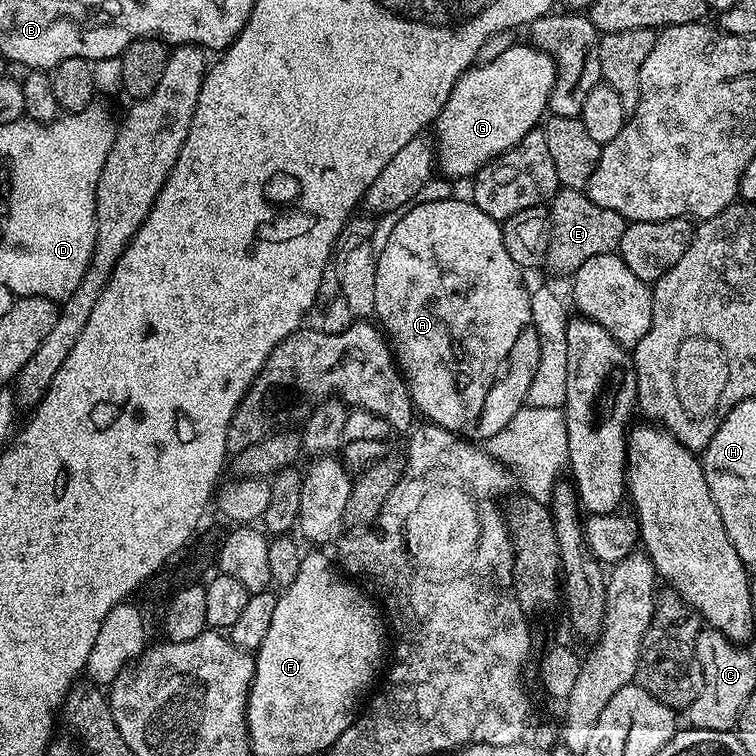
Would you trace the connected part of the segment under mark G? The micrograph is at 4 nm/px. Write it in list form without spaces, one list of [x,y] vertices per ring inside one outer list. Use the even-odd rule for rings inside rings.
[[[517,42],[494,62],[477,63],[462,73],[434,125],[439,171],[475,177],[491,160],[522,142],[545,119],[555,82],[552,53],[528,42]]]

